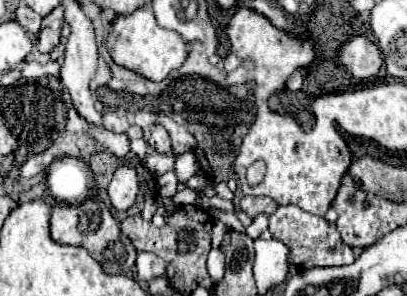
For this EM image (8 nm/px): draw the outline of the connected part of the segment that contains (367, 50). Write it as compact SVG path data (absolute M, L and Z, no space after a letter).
M353 37L341 47L339 65L343 65L355 79L361 81L375 77L383 65L383 59L379 47L373 41L365 37Z

